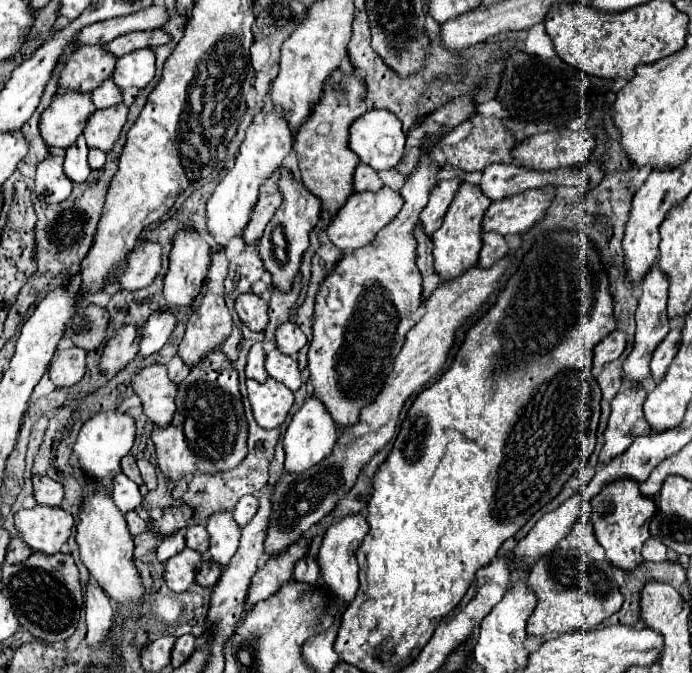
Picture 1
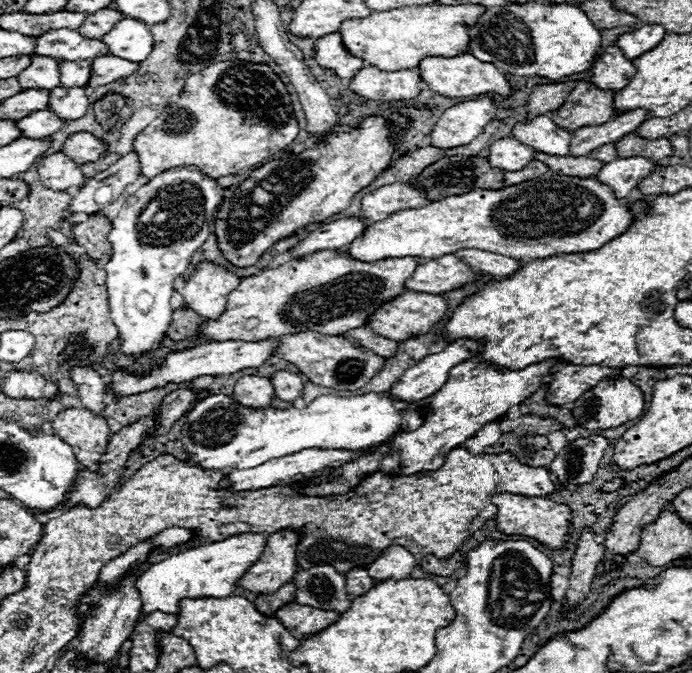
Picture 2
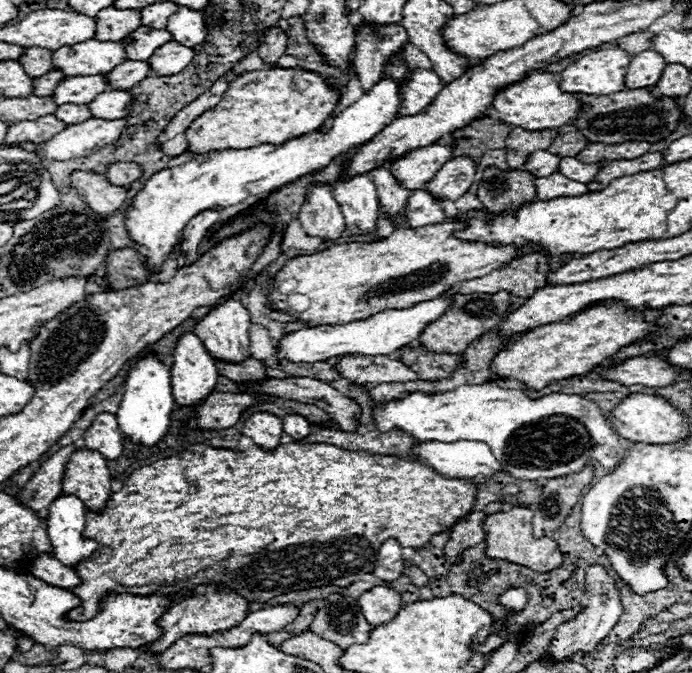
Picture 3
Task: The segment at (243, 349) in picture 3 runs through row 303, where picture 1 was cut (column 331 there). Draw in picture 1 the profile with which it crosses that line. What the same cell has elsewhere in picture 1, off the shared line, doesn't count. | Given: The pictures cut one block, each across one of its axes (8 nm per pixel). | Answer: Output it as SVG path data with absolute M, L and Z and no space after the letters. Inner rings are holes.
M382 186L378 192L354 192L346 204L340 208L340 212L334 216L332 224L326 228L330 240L340 248L362 248L374 240L378 230L386 226L402 208L404 200L398 192L390 190L388 186Z

